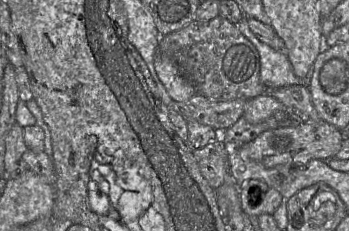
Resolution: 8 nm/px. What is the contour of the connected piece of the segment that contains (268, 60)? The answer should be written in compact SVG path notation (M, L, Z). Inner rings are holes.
M247 19L236 25L239 31L253 44L260 58L260 81L268 89L276 89L291 85L306 84L308 77L299 78L295 75L286 53L274 50L258 38L249 29Z

